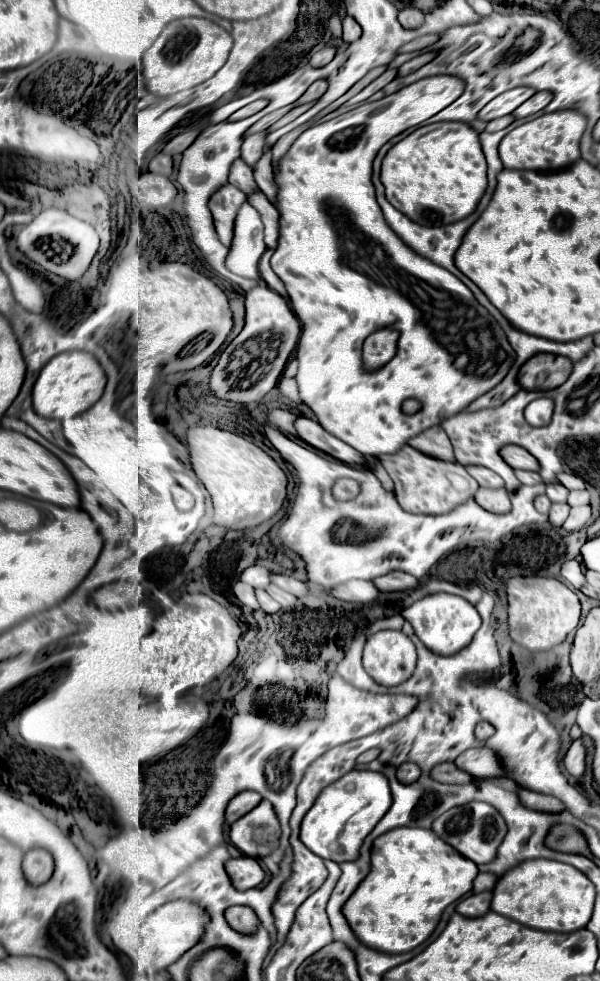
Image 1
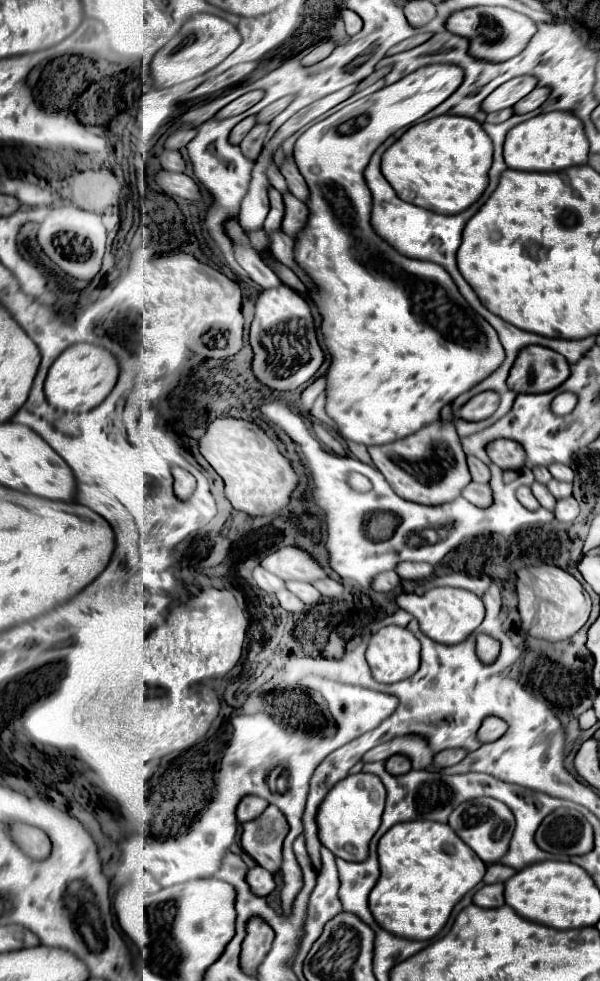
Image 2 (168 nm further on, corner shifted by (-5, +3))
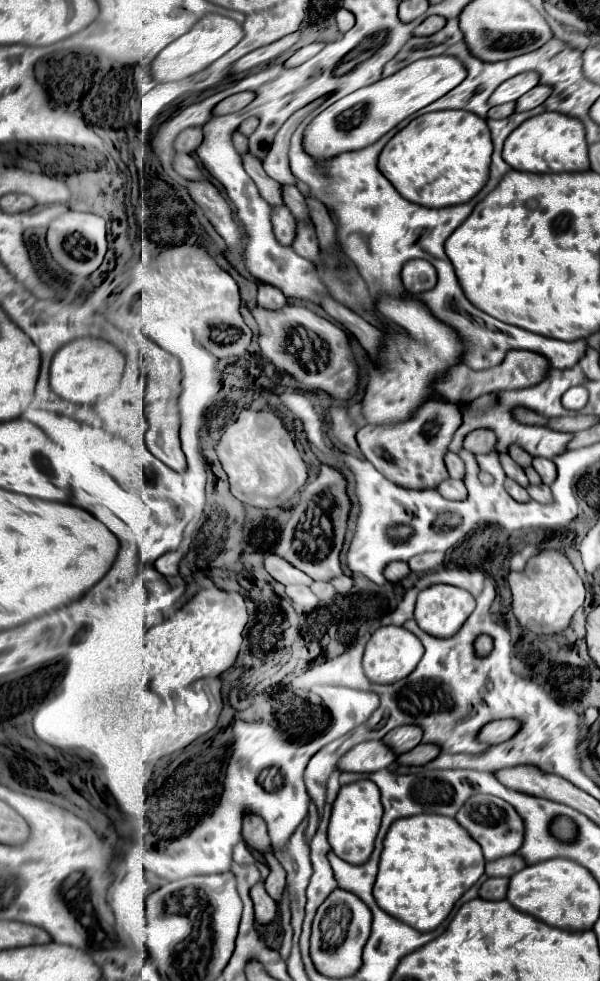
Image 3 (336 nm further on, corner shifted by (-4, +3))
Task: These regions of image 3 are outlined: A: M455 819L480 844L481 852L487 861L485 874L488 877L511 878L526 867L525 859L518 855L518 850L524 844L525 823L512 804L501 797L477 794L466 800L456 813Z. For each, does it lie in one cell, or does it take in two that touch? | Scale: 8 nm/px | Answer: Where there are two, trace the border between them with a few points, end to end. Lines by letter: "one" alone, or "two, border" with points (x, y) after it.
A: two, border (517, 852), (502, 856), (487, 862)

